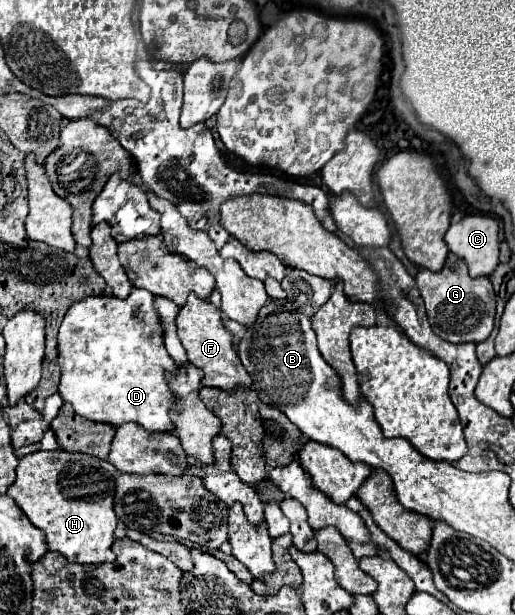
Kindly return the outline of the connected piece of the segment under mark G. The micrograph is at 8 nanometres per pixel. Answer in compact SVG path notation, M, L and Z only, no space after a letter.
M448 254L446 264L440 272L422 268L416 276L416 286L424 298L426 314L436 336L454 344L478 344L490 336L496 316L496 292L488 278L470 278L466 262L462 262L462 258Z

